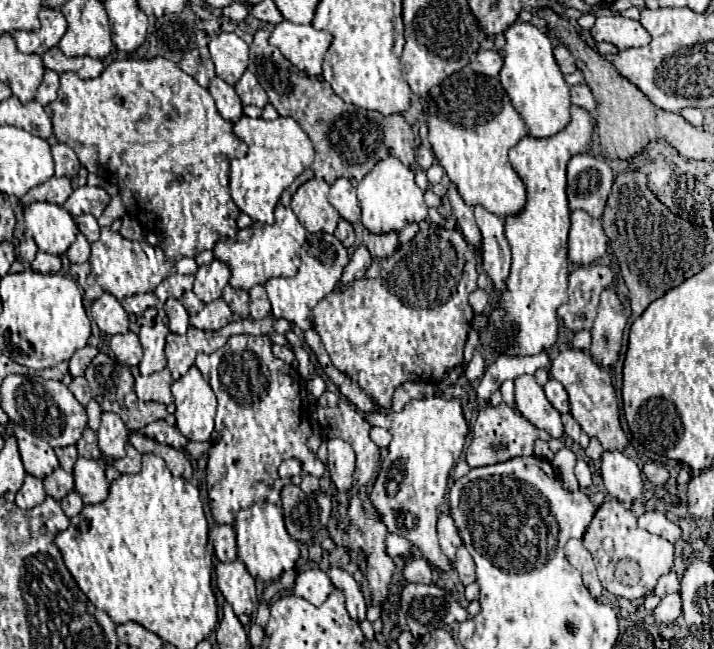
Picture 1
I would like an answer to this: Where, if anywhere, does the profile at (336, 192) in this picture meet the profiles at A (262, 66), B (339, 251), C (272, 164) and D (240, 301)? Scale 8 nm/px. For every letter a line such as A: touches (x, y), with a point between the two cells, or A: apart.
A: touches (340, 177)
B: apart
C: apart
D: apart

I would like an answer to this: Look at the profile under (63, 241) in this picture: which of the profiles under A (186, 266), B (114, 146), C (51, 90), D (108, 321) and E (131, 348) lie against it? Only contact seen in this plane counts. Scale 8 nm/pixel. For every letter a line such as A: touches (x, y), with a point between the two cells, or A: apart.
A: apart
B: apart
C: apart
D: apart
E: apart

